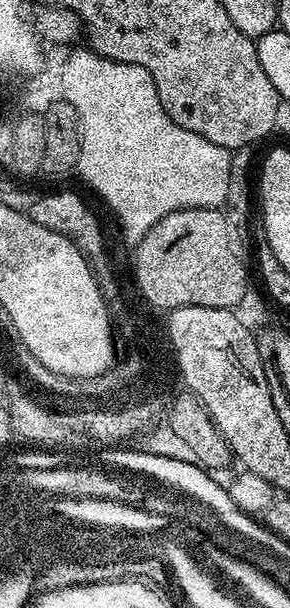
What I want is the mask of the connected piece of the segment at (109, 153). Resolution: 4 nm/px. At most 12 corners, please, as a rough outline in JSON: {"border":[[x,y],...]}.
{"border":[[74,47],[86,185],[130,242],[221,208],[233,152],[165,116],[143,66]]}

